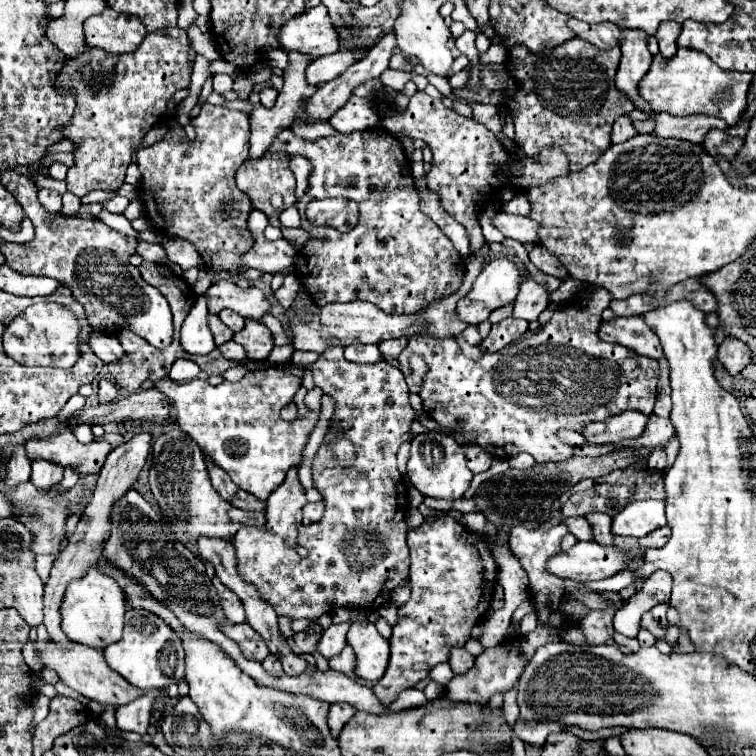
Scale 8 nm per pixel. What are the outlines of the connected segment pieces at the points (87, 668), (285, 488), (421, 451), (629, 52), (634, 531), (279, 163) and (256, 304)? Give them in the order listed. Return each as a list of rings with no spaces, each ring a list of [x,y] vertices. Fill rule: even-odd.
[[[48,640],[46,650],[40,652],[40,658],[42,658],[44,666],[58,672],[58,676],[64,684],[68,684],[70,688],[80,692],[84,698],[96,700],[100,704],[110,704],[116,708],[116,706],[124,706],[124,704],[136,700],[140,694],[146,694],[146,690],[142,692],[140,688],[134,688],[120,674],[116,674],[112,668],[108,668],[108,664],[102,656],[102,650],[94,650],[94,648],[88,648],[82,644],[70,644],[70,650],[62,650],[52,640]]]
[[[298,466],[286,474],[286,482],[266,500],[266,530],[282,536],[288,544],[296,544],[298,526],[302,524],[302,508],[308,504],[304,488],[298,480]]]
[[[426,432],[414,436],[408,460],[408,478],[422,496],[458,500],[470,488],[472,476],[474,474],[468,470],[464,460],[464,448],[456,444],[452,436],[444,436],[440,432]]]
[[[624,32],[624,42],[620,42],[622,60],[616,72],[616,86],[620,92],[628,94],[634,102],[634,106],[642,112],[652,114],[648,102],[644,102],[638,94],[638,82],[648,72],[648,66],[652,62],[652,54],[648,50],[648,38],[644,32]]]
[[[660,500],[632,502],[612,518],[612,534],[616,536],[642,538],[662,526],[666,526],[666,516],[664,502]]]
[[[268,152],[264,158],[258,158],[258,160],[246,160],[246,162],[242,164],[242,168],[238,170],[238,174],[236,174],[236,184],[238,184],[238,188],[240,188],[242,192],[246,192],[246,194],[252,198],[254,208],[256,208],[256,210],[260,210],[260,212],[264,212],[264,214],[268,216],[268,220],[270,220],[270,224],[272,224],[272,226],[278,226],[278,224],[280,224],[280,222],[278,222],[280,212],[282,212],[282,210],[286,210],[286,208],[290,208],[290,206],[296,202],[296,180],[294,180],[292,170],[288,168],[288,160],[290,160],[290,156],[288,156],[288,154],[282,154],[282,152],[272,154],[272,152]],[[272,194],[282,194],[282,196],[284,196],[284,206],[282,206],[282,210],[272,208],[272,204],[270,204]]]
[[[218,280],[216,284],[210,284],[210,288],[204,292],[208,310],[212,314],[220,314],[226,306],[240,314],[242,318],[260,320],[268,310],[270,302],[264,298],[262,290],[252,286],[248,290],[240,288],[232,280]]]

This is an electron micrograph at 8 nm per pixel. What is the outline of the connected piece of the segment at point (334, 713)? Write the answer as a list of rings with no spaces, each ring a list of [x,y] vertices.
[[[330,704],[328,726],[330,726],[334,738],[338,738],[340,730],[344,728],[344,724],[346,724],[354,714],[356,714],[356,710],[352,710],[352,706],[348,706],[348,704]]]

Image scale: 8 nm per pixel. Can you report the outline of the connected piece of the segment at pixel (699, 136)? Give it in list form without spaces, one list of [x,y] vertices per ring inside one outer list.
[[[656,114],[656,130],[652,132],[658,138],[682,138],[694,144],[704,142],[704,134],[712,128],[726,130],[728,124],[722,118],[710,116],[670,116],[670,114]]]

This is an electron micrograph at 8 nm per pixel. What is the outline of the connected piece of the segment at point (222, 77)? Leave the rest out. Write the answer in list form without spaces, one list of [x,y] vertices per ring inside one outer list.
[[[216,74],[214,76],[214,92],[222,94],[228,90],[232,90],[232,78],[228,74]]]

